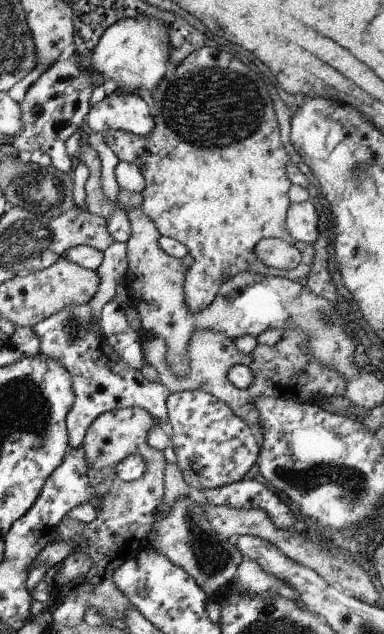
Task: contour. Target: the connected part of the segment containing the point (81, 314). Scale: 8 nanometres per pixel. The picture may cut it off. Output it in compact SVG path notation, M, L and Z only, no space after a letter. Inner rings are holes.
M89 304L69 305L57 315L36 323L33 333L39 337L41 352L51 359L61 359L67 371L74 379L76 402L67 415L70 451L82 447L87 429L101 414L119 408L141 407L152 417L159 419L165 431L169 432L167 396L170 394L165 385L157 381L148 381L137 369L129 367L119 359L114 349L109 347L105 336L97 337L93 331L95 319Z

